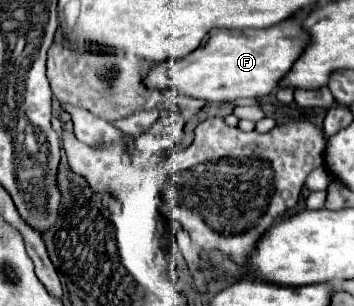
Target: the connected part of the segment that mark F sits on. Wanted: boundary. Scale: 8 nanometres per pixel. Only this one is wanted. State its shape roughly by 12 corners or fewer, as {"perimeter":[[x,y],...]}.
{"perimeter":[[299,21],[211,29],[147,71],[209,103],[265,97],[309,35]]}

